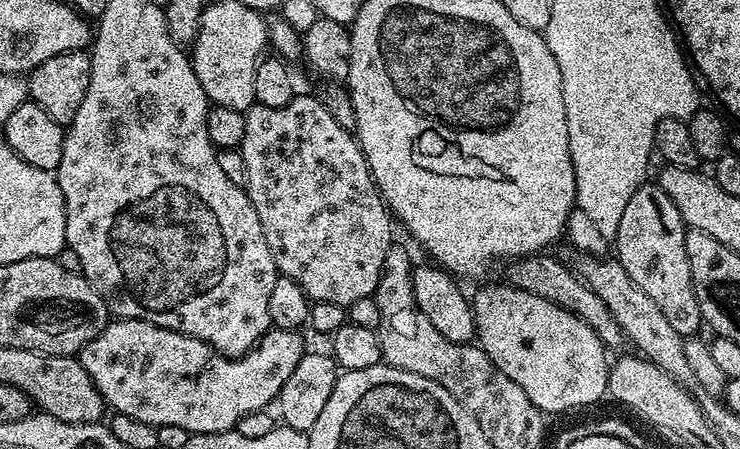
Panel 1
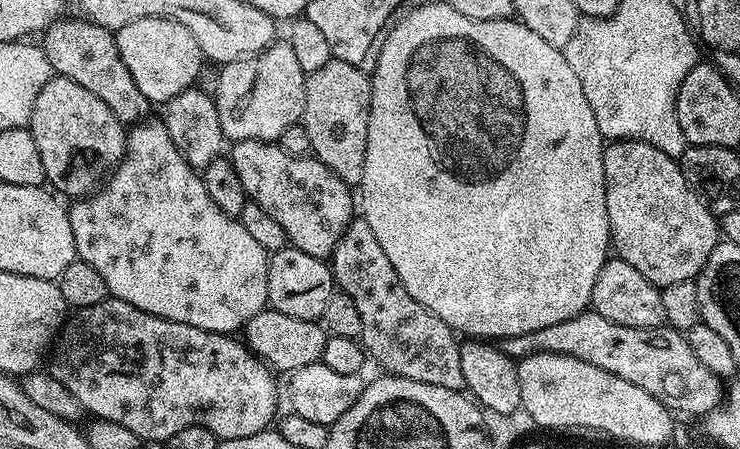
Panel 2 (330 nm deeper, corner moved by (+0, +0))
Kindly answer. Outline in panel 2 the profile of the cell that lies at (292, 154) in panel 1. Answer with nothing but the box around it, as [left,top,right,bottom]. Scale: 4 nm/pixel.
[231,140,354,260]

